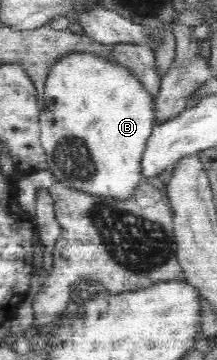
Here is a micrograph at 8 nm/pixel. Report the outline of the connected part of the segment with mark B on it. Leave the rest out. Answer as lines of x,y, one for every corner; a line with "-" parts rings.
70,52
51,67
45,81
47,107
40,111
40,141
48,156
48,169
58,183
89,196
128,201
144,182
142,156
153,129
153,99
128,68
113,59
106,60
88,52

